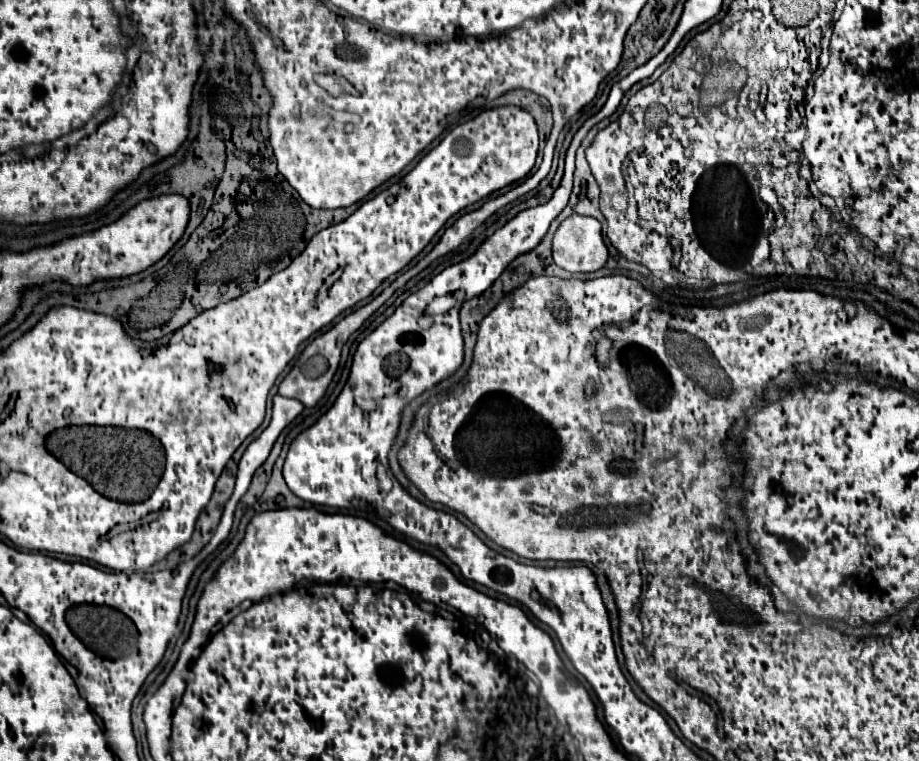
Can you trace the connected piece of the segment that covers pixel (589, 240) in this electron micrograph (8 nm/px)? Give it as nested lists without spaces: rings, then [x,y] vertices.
[[[573,214],[553,238],[553,260],[569,274],[591,274],[605,266],[607,246],[601,236],[601,224],[595,218]]]

